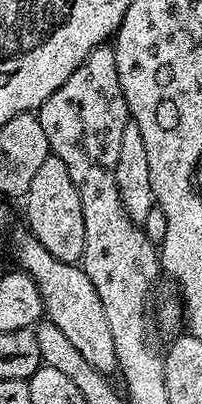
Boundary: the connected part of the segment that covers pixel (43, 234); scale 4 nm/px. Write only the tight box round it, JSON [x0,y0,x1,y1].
[23,154,83,264]

